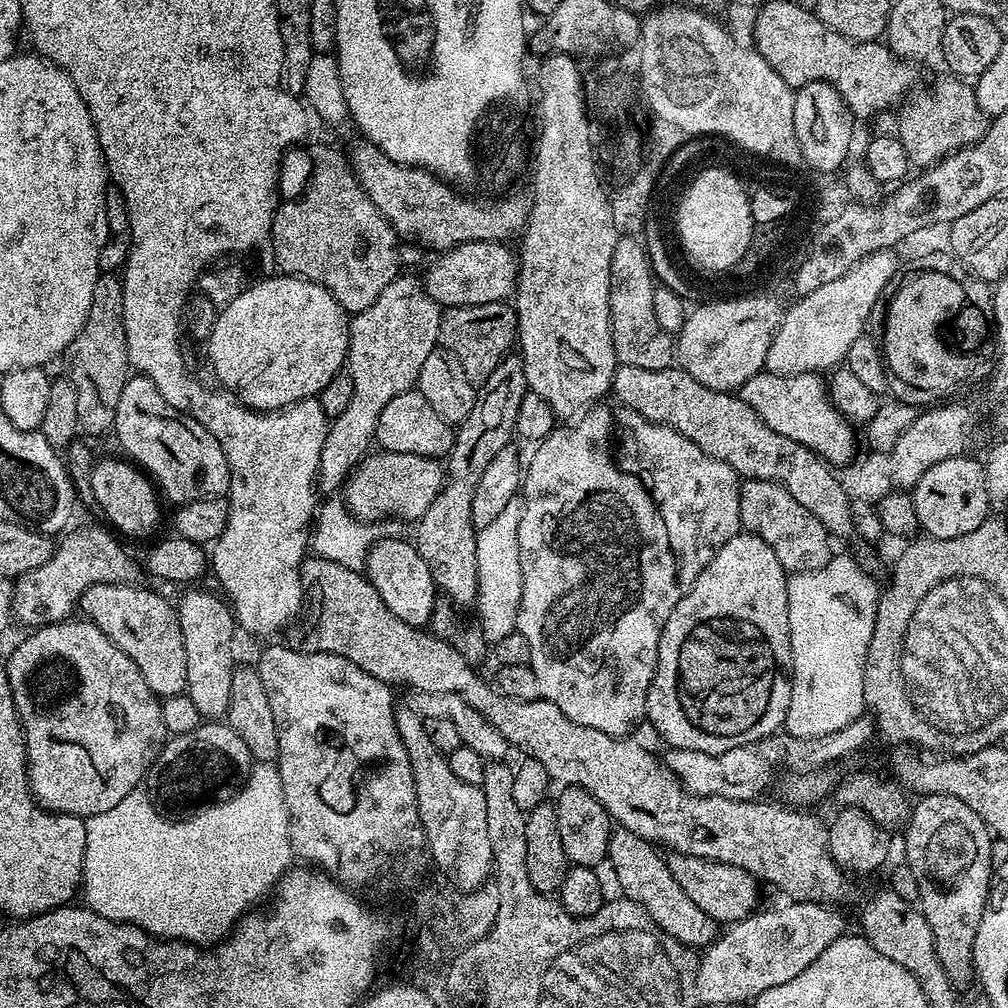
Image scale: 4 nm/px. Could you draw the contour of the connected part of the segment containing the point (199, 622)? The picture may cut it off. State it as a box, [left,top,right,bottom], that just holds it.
[175,586,238,722]

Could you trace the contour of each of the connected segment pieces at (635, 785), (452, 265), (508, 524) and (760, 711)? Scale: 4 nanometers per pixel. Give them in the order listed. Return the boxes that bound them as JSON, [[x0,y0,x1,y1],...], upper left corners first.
[[290,554,852,906],[422,240,518,309],[476,499,522,646],[647,531,792,753]]

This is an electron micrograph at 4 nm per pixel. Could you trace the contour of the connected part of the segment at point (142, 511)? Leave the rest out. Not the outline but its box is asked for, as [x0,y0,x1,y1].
[92,459,160,536]

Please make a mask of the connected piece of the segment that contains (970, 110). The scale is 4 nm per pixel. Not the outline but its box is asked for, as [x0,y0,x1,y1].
[898,74,989,170]

